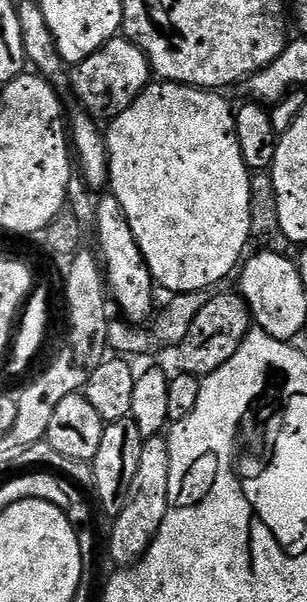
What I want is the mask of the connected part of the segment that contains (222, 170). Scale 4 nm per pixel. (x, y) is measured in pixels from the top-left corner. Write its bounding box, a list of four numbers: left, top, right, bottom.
[107,80,251,295]

